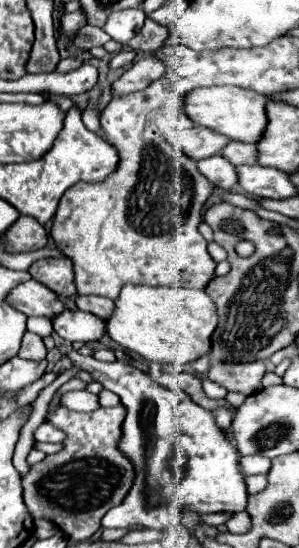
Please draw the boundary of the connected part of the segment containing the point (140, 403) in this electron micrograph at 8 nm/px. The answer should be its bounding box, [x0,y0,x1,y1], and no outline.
[68,351,248,529]

